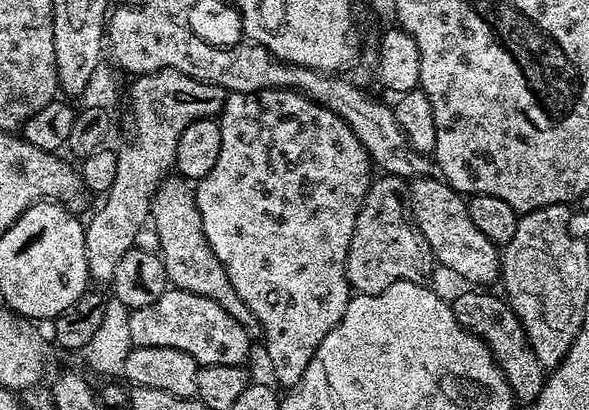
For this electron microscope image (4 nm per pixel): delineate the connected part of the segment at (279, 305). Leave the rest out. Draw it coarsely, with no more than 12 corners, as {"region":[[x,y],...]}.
{"region":[[296,91],[230,93],[204,233],[279,388],[344,317],[372,160]]}

